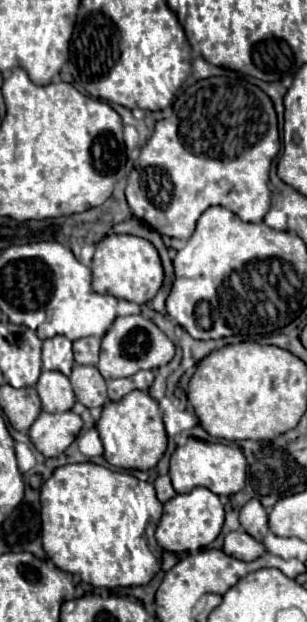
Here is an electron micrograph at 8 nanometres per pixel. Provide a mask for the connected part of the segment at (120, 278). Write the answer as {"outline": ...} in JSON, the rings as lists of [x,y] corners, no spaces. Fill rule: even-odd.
{"outline":[[[108,235],[96,245],[92,259],[92,277],[96,293],[110,293],[112,297],[134,301],[138,305],[148,303],[162,285],[162,263],[154,245],[134,235]]]}

